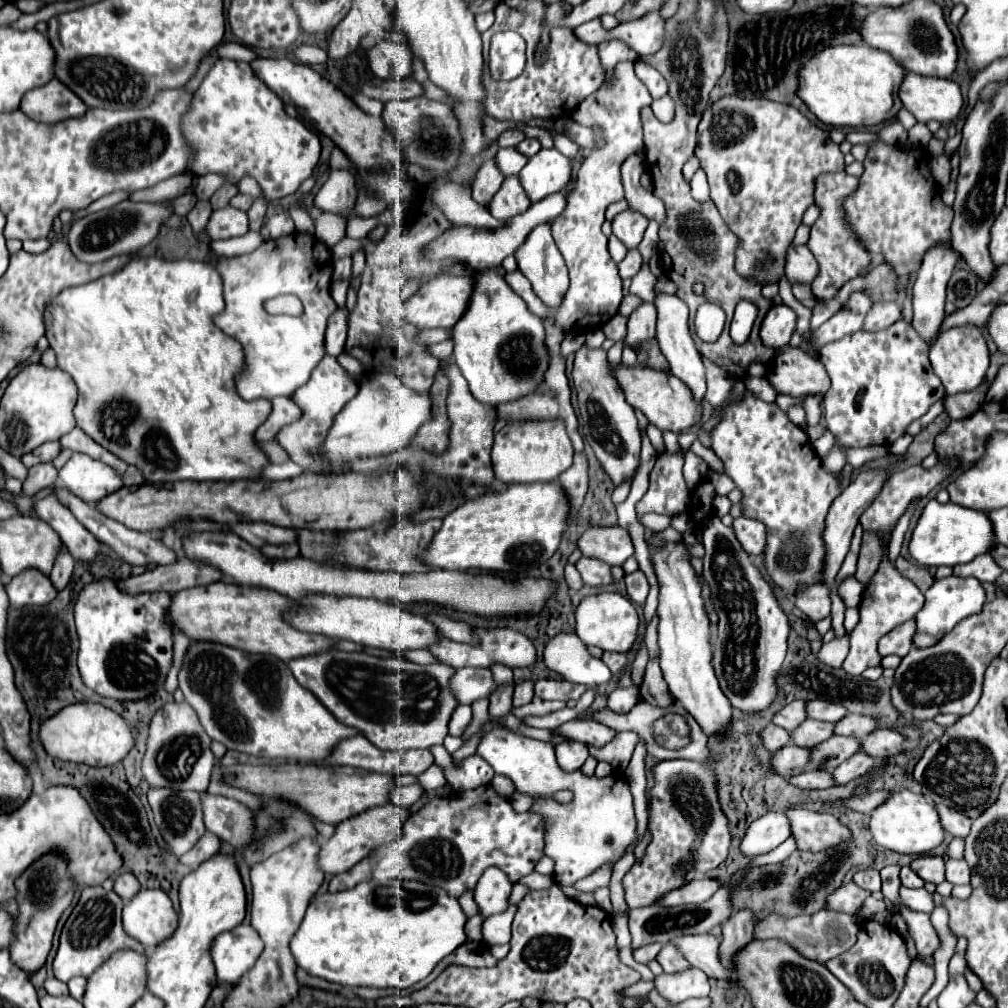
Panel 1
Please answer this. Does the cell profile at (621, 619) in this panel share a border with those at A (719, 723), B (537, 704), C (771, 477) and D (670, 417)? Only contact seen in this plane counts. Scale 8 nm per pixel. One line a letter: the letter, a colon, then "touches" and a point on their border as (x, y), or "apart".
A: apart
B: apart
C: apart
D: apart

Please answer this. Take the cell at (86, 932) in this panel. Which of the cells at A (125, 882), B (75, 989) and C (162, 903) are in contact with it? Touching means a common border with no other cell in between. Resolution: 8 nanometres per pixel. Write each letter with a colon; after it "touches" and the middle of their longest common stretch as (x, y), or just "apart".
A: touches (118, 895)
B: touches (76, 976)
C: touches (127, 932)

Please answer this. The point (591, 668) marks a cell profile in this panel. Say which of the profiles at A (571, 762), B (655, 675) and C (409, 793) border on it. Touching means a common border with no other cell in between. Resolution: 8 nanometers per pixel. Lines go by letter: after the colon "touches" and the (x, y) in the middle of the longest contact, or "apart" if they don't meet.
A: apart
B: apart
C: apart

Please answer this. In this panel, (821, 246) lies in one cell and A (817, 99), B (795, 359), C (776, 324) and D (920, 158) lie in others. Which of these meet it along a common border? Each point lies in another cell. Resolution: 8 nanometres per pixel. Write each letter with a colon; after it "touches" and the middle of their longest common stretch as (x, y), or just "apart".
A: apart
B: apart
C: apart
D: touches (850, 223)

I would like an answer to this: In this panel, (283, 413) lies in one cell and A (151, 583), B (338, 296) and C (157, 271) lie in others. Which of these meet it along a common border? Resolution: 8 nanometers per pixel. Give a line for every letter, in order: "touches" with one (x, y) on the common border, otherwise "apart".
A: apart
B: apart
C: touches (263, 422)

